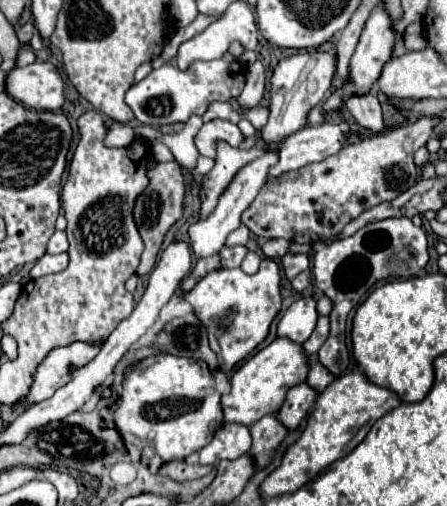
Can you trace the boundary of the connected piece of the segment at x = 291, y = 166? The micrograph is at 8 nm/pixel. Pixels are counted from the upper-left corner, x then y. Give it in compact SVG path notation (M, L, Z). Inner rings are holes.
M345 120L325 122L321 126L307 126L291 134L279 146L279 162L271 168L271 176L279 176L289 170L297 170L311 162L321 162L327 156L337 154L349 140L351 128Z

